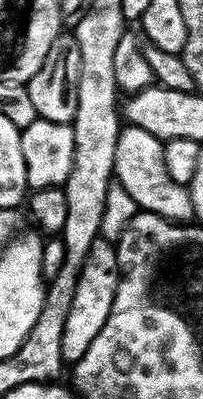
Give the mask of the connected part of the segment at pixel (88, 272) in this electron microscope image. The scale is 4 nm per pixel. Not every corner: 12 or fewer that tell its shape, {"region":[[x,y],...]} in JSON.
{"region":[[93,242],[66,316],[62,356],[74,364],[112,315],[118,250]]}

